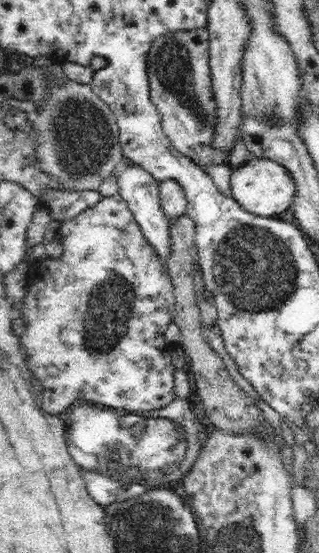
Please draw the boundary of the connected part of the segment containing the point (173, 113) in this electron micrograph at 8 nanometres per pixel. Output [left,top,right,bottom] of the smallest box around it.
[146,29,227,169]

